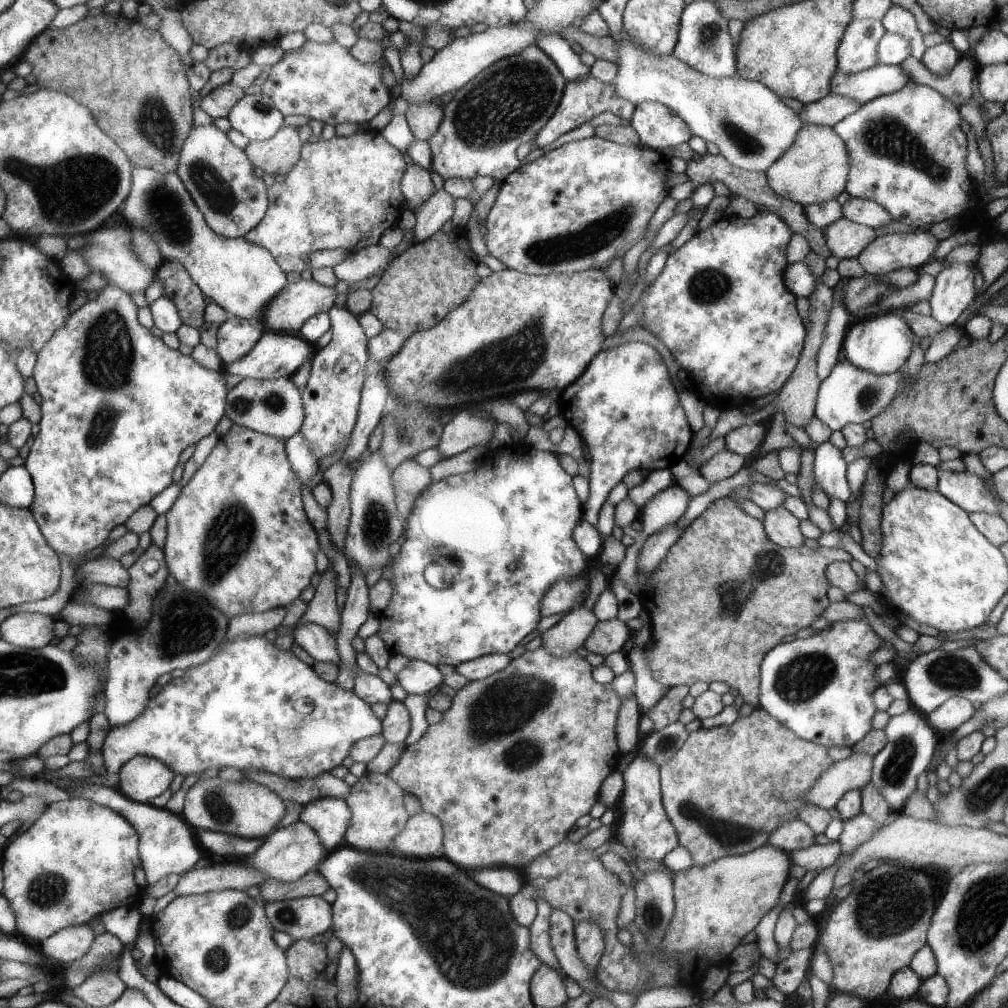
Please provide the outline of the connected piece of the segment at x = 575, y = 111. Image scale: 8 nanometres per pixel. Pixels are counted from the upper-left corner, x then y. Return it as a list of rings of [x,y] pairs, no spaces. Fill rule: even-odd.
[[[591,74],[578,80],[567,81],[565,95],[561,98],[560,106],[558,106],[554,116],[545,124],[545,128],[533,140],[536,149],[548,146],[568,131],[579,127],[586,121],[590,121],[591,118],[606,112],[606,110],[622,119],[628,120],[633,118],[636,105],[631,100],[619,97],[612,83],[602,82],[598,80],[598,77]]]

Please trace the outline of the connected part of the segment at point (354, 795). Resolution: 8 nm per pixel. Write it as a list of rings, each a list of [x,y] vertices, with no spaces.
[[[364,772],[344,798],[353,813],[352,824],[345,833],[345,843],[362,851],[386,852],[386,844],[398,836],[408,822],[402,798],[403,788],[387,774]]]

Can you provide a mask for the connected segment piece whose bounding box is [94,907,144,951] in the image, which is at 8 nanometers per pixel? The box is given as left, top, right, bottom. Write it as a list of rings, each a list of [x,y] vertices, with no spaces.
[[[120,907],[116,911],[104,913],[94,922],[102,923],[107,930],[116,933],[122,939],[123,946],[128,946],[132,951],[136,949],[135,937],[143,918],[144,915],[140,913],[139,907]]]

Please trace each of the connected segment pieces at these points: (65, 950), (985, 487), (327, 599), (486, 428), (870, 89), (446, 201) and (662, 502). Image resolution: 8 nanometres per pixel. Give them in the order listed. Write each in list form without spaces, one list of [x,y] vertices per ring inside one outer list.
[[[91,923],[74,925],[46,939],[39,944],[39,948],[48,957],[69,964],[85,957],[98,937]]]
[[[938,471],[934,490],[965,509],[966,512],[988,513],[1001,517],[1001,508],[996,508],[996,488],[991,476],[981,477],[971,471]]]
[[[332,565],[331,570],[321,575],[320,584],[315,589],[315,596],[307,604],[307,609],[298,622],[302,625],[317,624],[336,636],[341,630],[341,610],[337,572]]]
[[[460,408],[455,417],[443,426],[441,439],[436,446],[442,460],[470,447],[488,447],[497,422],[476,418],[468,413],[468,408]]]
[[[881,65],[854,74],[838,69],[832,78],[830,93],[856,100],[861,105],[880,95],[902,88],[912,81],[900,65]]]
[[[445,189],[434,191],[429,199],[412,212],[416,215],[411,245],[430,238],[440,230],[447,220],[452,218],[455,211],[455,198]]]
[[[670,485],[657,492],[640,510],[639,519],[643,524],[644,532],[652,534],[662,527],[676,523],[686,512],[691,494],[678,485]]]

